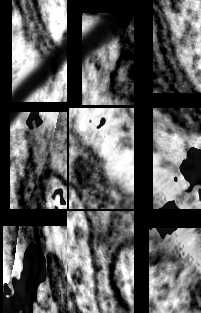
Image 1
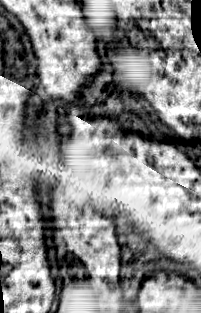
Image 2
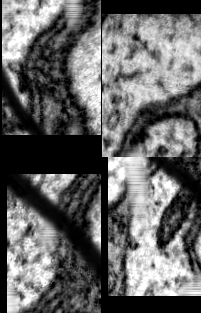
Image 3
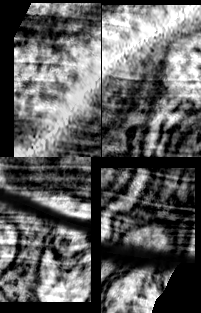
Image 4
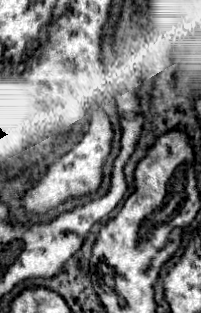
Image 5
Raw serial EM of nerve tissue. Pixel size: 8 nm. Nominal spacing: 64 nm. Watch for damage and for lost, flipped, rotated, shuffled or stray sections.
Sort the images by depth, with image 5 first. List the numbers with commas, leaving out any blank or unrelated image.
5, 4, 3, 2, 1

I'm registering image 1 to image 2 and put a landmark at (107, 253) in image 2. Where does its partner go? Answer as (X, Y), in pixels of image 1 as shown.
(73, 217)

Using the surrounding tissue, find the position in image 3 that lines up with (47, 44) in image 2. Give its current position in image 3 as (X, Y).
(6, 48)

